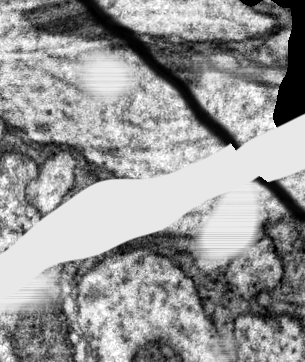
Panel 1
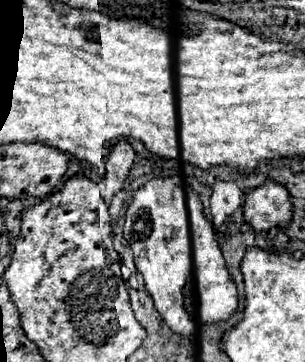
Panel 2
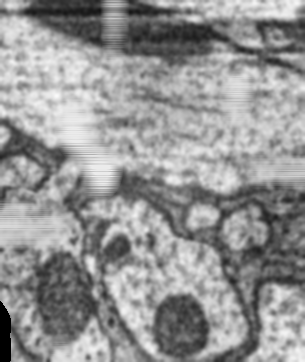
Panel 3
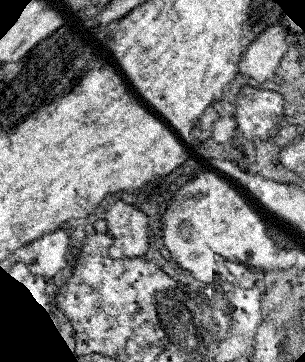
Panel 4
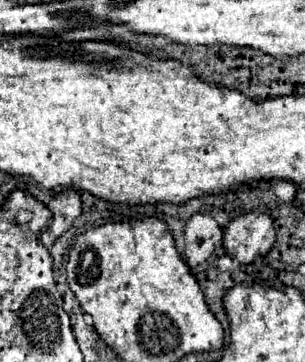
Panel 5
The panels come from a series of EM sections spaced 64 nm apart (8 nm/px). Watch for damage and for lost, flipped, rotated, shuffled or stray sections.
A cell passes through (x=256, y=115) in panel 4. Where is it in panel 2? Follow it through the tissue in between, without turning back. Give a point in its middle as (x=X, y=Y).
(x=267, y=206)

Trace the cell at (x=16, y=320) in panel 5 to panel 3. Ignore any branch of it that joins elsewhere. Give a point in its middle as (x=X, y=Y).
(x=36, y=256)

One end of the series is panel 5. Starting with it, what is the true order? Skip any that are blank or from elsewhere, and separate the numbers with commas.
5, 2, 3, 1, 4

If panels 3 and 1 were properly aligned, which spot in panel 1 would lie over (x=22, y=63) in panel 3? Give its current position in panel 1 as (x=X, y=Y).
(x=13, y=65)

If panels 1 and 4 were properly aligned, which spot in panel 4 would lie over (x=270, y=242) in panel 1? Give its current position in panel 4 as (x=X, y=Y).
(x=248, y=84)

